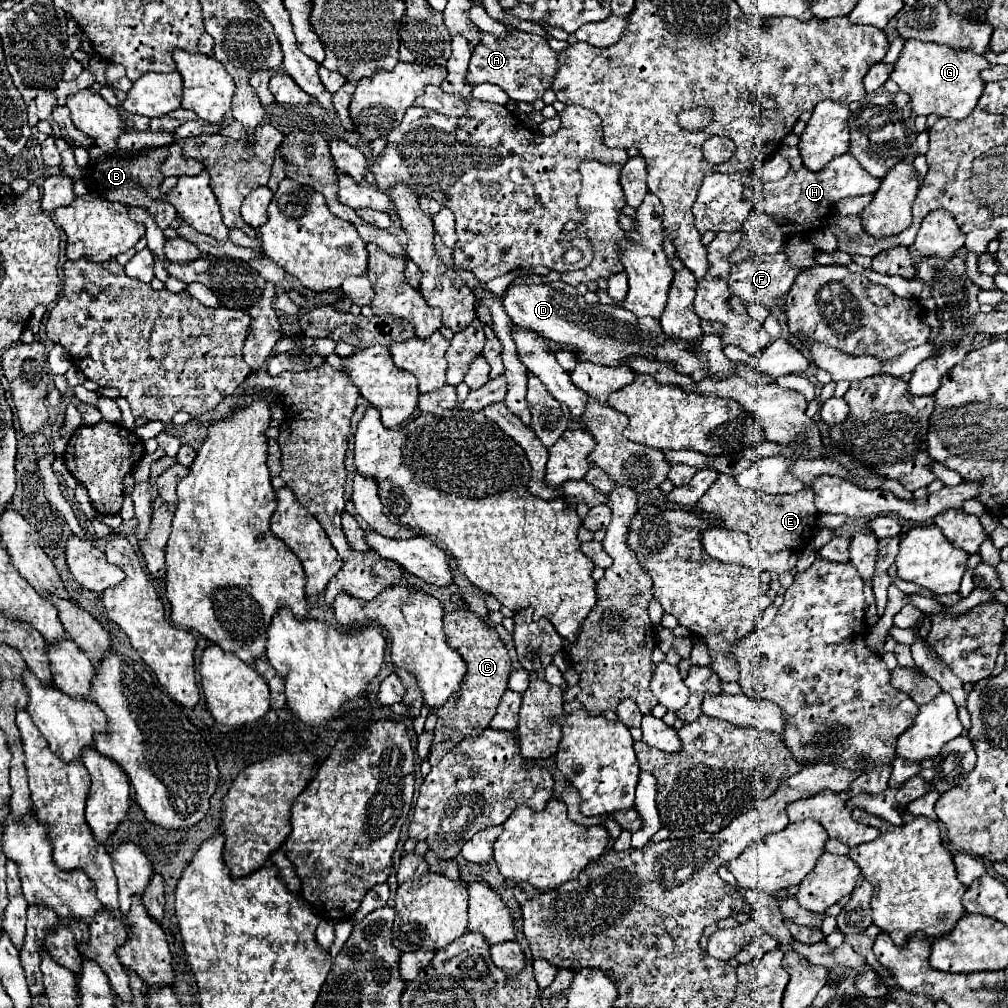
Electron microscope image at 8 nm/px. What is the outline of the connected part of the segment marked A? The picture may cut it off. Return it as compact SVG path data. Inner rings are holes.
M507 26L507 34L503 38L495 38L493 34L483 30L479 30L479 36L481 40L473 48L473 58L467 70L469 86L477 86L483 82L497 84L515 102L533 102L541 98L545 90L551 88L553 78L559 70L559 62L557 62L557 52L549 48L547 40L535 34L531 36L513 26Z

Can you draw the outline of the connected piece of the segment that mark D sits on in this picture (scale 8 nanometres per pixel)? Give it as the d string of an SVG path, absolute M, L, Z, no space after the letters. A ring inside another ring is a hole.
M517 270L511 284L503 294L503 306L507 316L517 328L527 328L543 334L549 340L563 342L579 352L579 360L597 362L603 366L619 366L619 362L631 354L647 358L659 358L677 364L675 368L691 378L701 380L703 376L719 376L731 372L731 360L723 354L719 336L703 336L695 344L679 344L679 340L667 340L659 328L659 320L637 318L619 306L587 304L585 298L569 284L561 282L561 290L553 288L541 274L529 270Z

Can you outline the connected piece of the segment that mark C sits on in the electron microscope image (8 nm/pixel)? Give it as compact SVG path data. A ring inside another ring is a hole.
M455 610L443 616L443 630L447 644L455 648L465 664L467 674L461 680L459 686L459 700L455 700L455 706L443 708L437 712L437 728L433 734L433 746L429 752L429 764L435 766L455 746L459 746L465 738L479 736L485 728L489 728L489 722L495 716L497 704L507 690L507 678L511 672L511 660L505 650L505 644L501 642L495 628L487 626L475 612L471 610Z

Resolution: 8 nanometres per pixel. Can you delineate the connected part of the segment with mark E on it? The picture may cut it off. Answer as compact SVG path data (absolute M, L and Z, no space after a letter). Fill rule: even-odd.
M721 474L719 480L701 496L697 508L721 518L725 528L749 534L751 542L759 544L765 552L771 554L779 550L799 552L799 546L805 546L815 532L819 516L813 504L811 488L803 488L801 492L789 496L771 496L765 492L741 488L739 484L735 484L735 478L731 474Z

